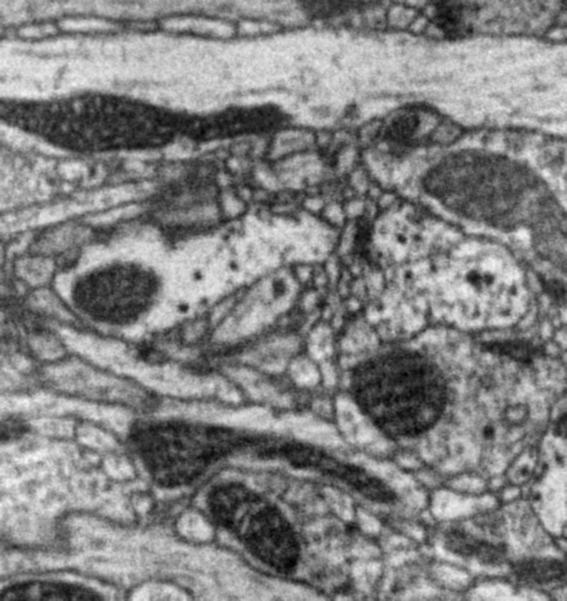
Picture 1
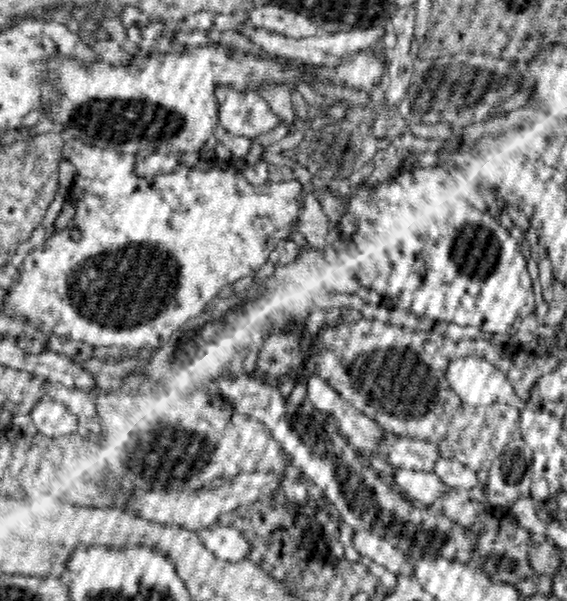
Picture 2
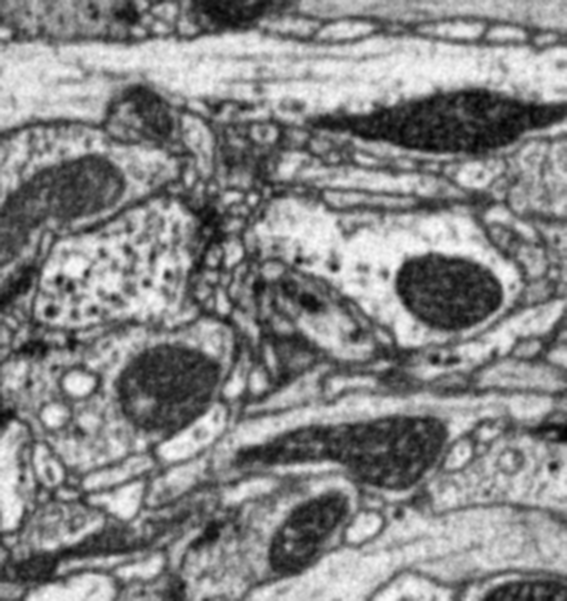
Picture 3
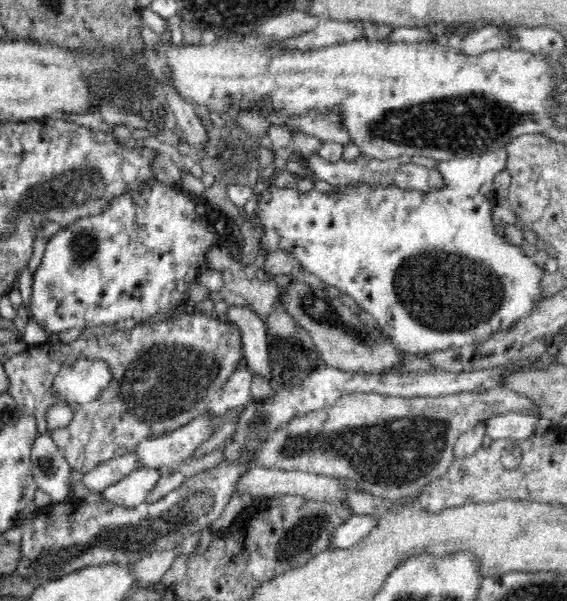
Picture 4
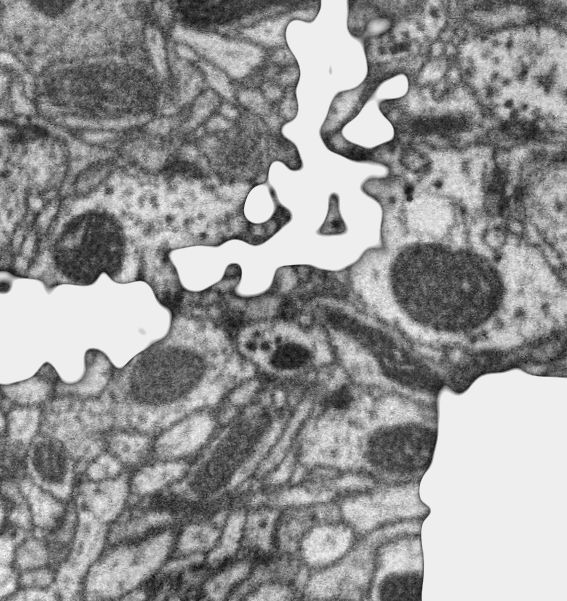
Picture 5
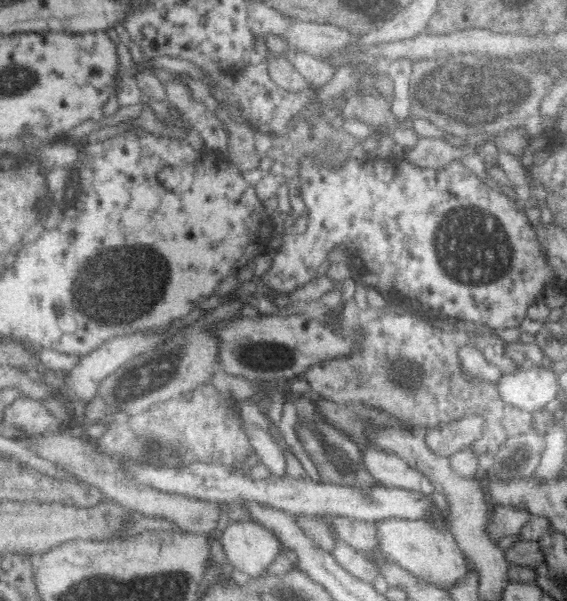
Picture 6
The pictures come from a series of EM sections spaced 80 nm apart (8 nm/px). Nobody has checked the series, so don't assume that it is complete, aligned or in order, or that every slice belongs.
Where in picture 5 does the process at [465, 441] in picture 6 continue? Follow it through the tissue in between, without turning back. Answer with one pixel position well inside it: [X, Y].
[133, 448]

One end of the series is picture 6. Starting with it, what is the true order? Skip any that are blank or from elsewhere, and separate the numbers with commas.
6, 5, 2, 4, 3, 1

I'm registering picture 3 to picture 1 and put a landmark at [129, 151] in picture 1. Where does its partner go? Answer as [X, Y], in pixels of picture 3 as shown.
[437, 151]

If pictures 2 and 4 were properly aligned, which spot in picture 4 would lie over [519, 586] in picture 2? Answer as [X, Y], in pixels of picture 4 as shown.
[42, 582]

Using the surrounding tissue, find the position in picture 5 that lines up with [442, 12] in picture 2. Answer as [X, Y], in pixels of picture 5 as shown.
[129, 16]

